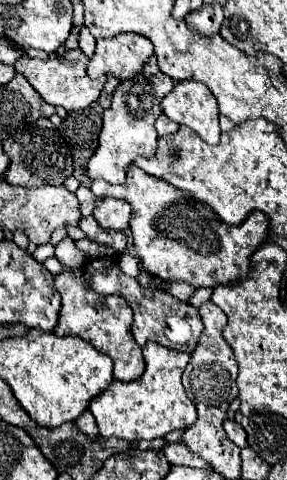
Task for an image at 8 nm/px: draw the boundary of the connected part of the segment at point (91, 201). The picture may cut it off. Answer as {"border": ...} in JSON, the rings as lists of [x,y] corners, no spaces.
{"border":[[[80,186],[80,188],[76,190],[76,198],[78,198],[78,202],[80,202],[80,214],[82,214],[82,218],[84,218],[84,216],[90,216],[98,198],[96,198],[88,188],[84,188],[84,186]]]}

